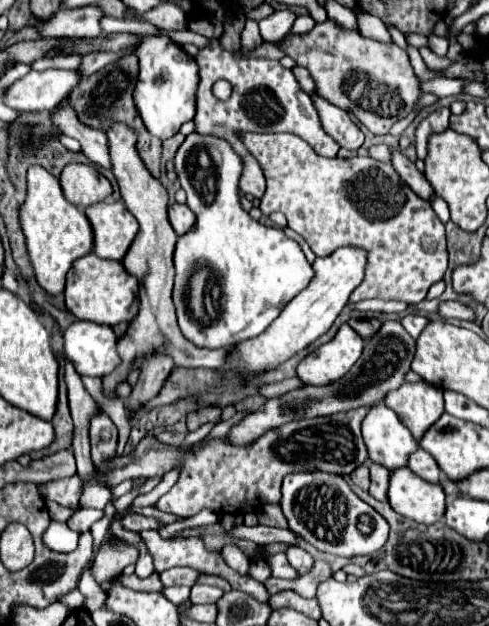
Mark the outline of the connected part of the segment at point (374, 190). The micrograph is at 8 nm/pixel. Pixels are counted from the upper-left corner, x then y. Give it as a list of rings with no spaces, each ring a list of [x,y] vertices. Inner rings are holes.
[[[245,134],[241,136],[249,152],[259,160],[265,178],[267,192],[261,198],[261,212],[283,212],[287,226],[301,234],[315,256],[329,256],[339,246],[355,246],[367,252],[367,266],[363,282],[353,290],[351,302],[365,298],[421,302],[427,290],[443,280],[447,270],[447,242],[445,226],[433,212],[427,200],[421,200],[407,184],[401,182],[399,174],[391,164],[377,162],[373,158],[323,158],[303,138],[295,134]]]

